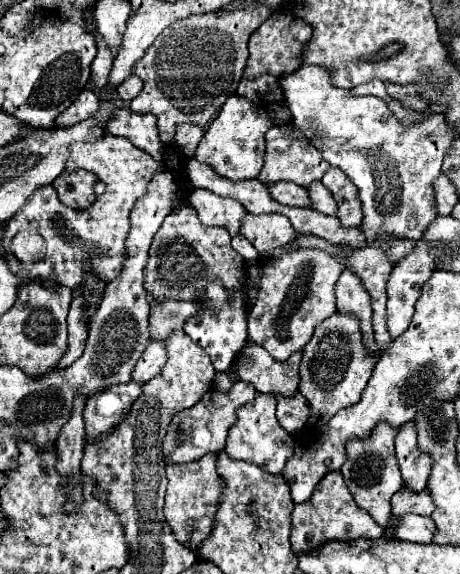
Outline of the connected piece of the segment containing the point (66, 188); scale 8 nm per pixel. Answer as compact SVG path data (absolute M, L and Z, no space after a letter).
M62 172L54 180L54 188L60 196L60 202L64 202L74 210L84 210L88 208L88 204L94 204L96 200L94 182L96 176L92 176L90 172L74 172L74 174Z

